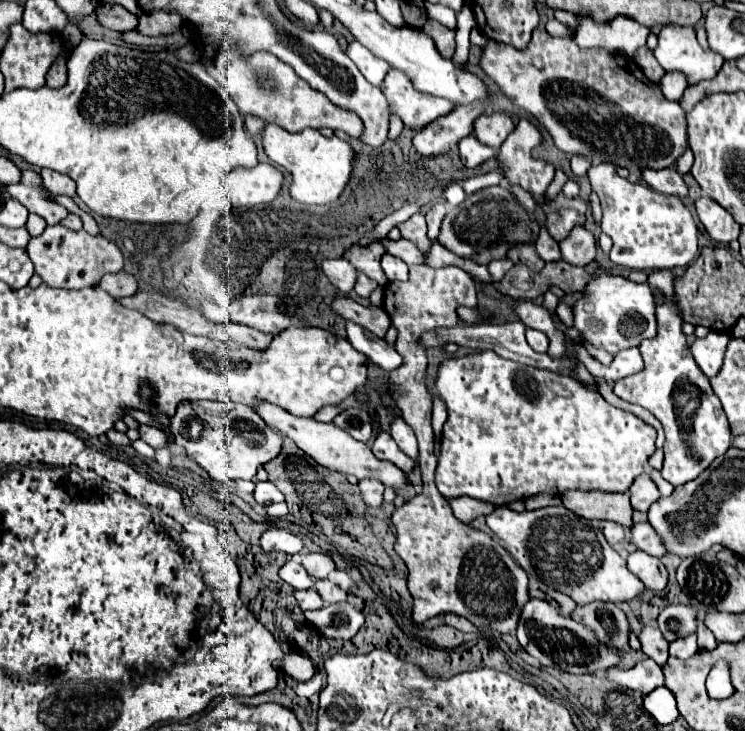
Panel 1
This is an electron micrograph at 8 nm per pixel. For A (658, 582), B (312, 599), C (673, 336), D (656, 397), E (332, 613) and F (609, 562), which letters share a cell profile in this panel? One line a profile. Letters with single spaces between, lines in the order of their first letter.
A
B
C D
E
F

